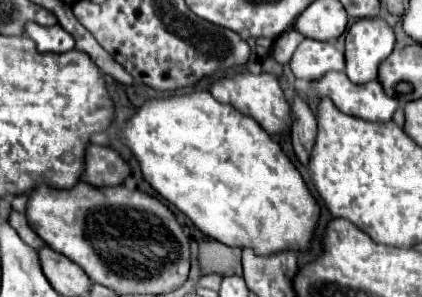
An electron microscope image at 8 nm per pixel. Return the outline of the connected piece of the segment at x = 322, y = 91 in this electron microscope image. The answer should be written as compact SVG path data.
M330 71L324 75L324 79L320 79L320 83L312 83L312 87L316 97L330 97L342 113L360 117L364 121L392 121L392 115L400 105L398 99L392 99L384 93L378 81L356 85L346 77L346 73Z

